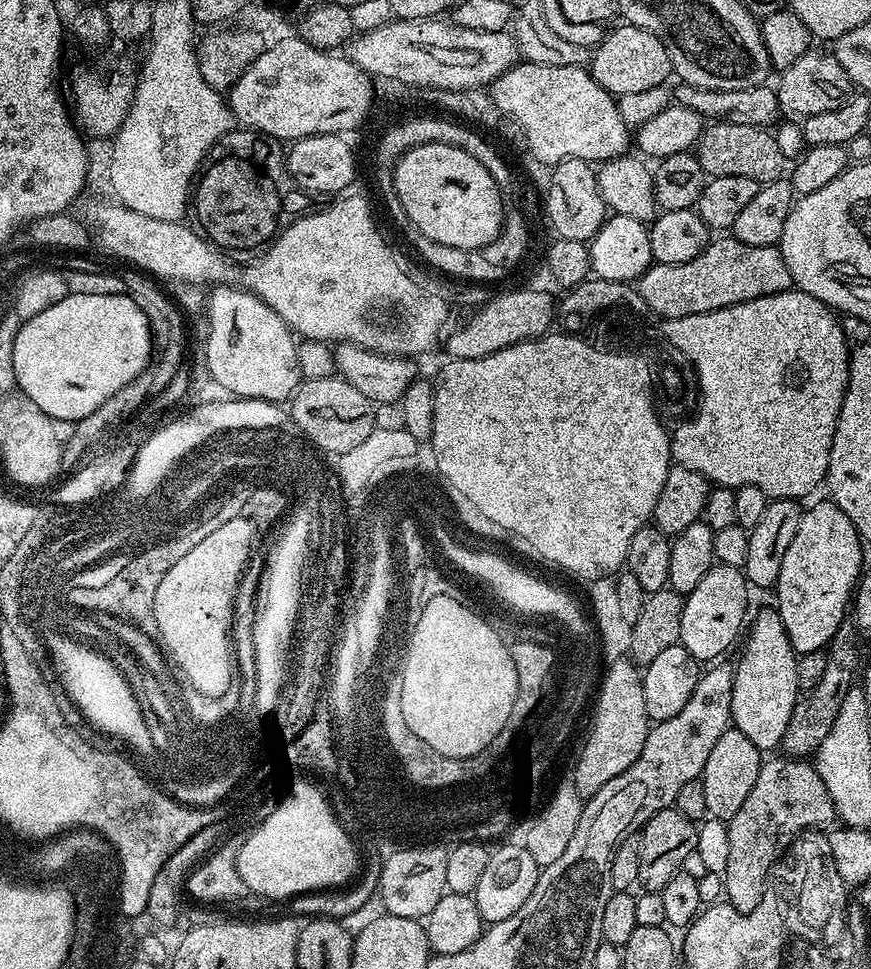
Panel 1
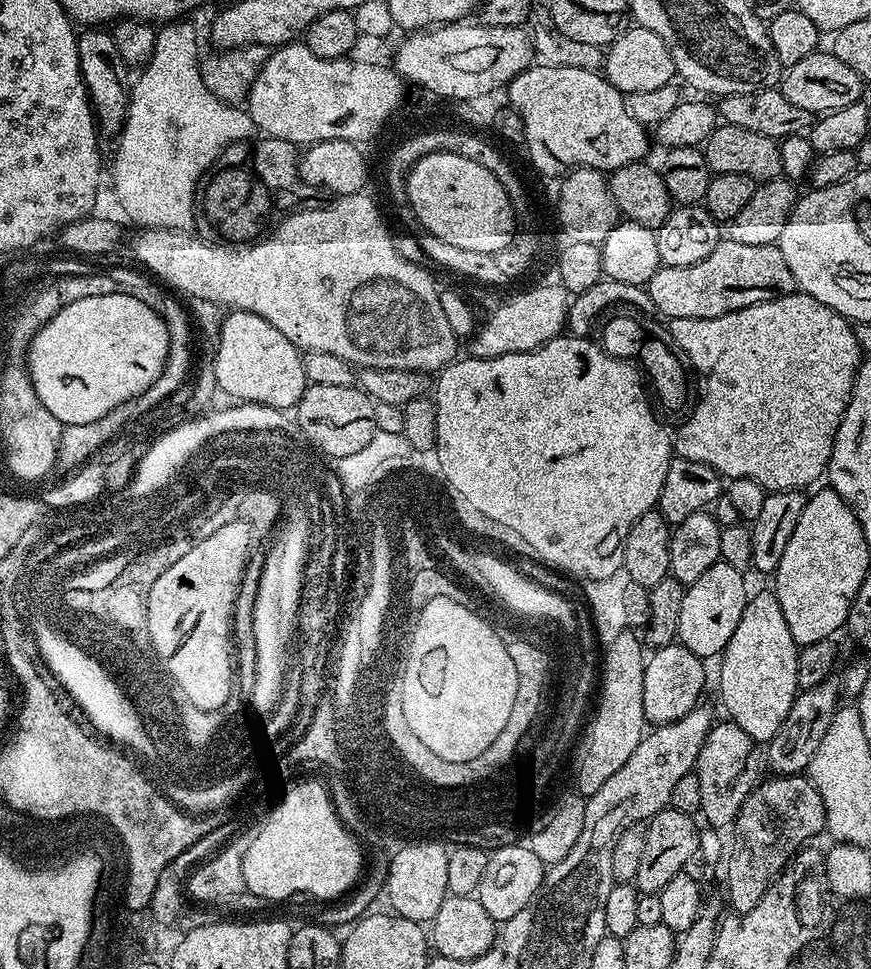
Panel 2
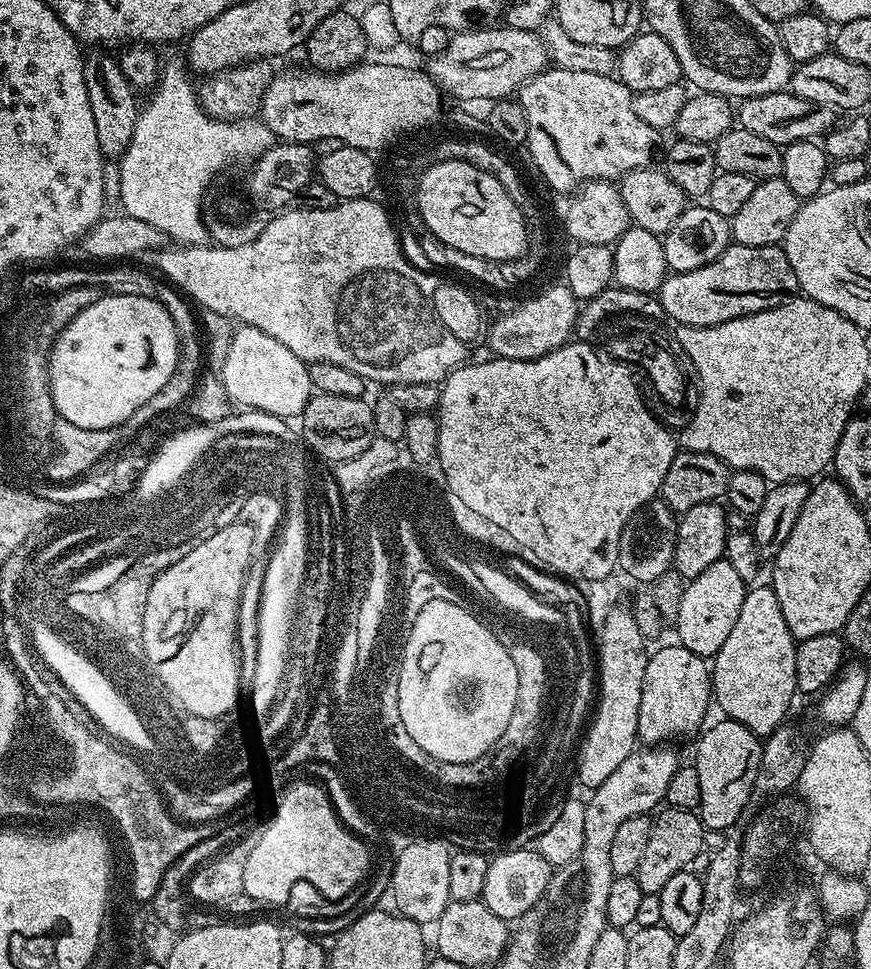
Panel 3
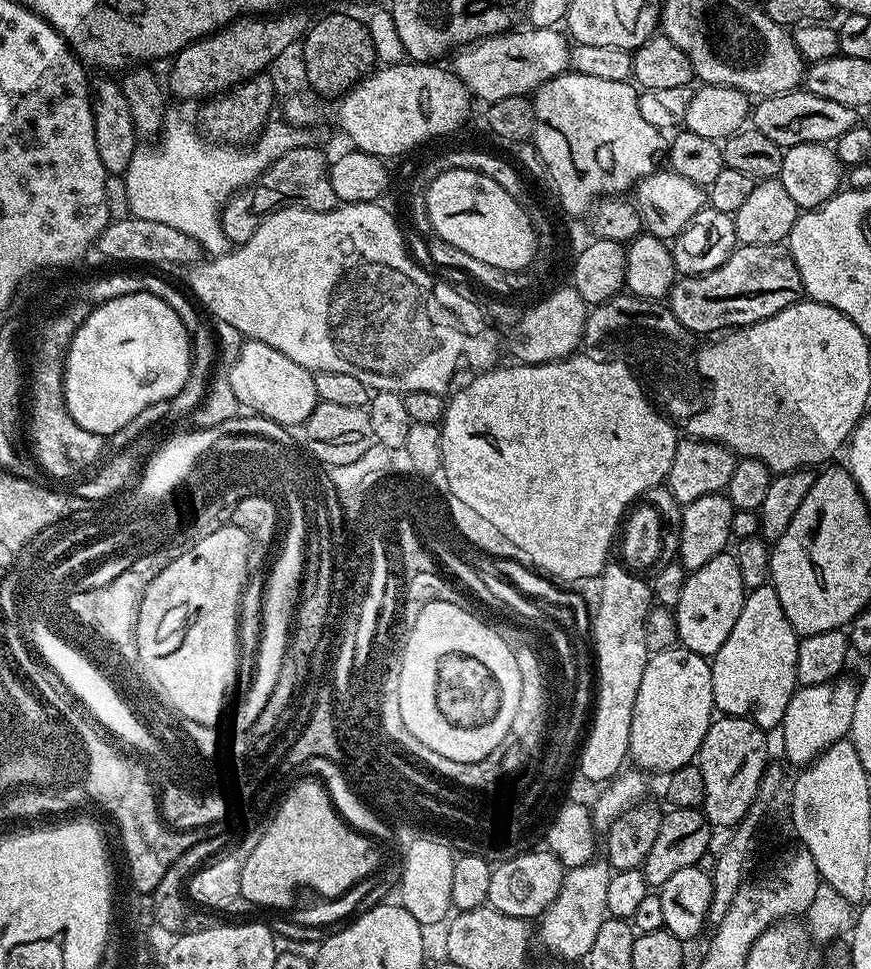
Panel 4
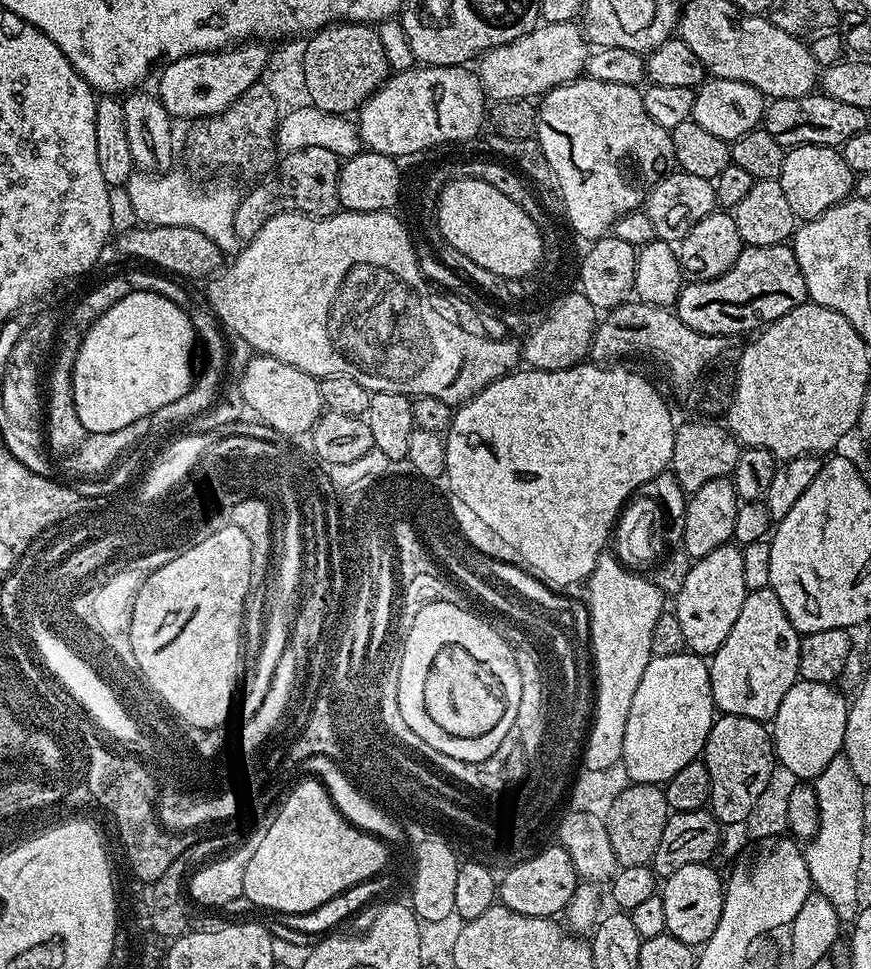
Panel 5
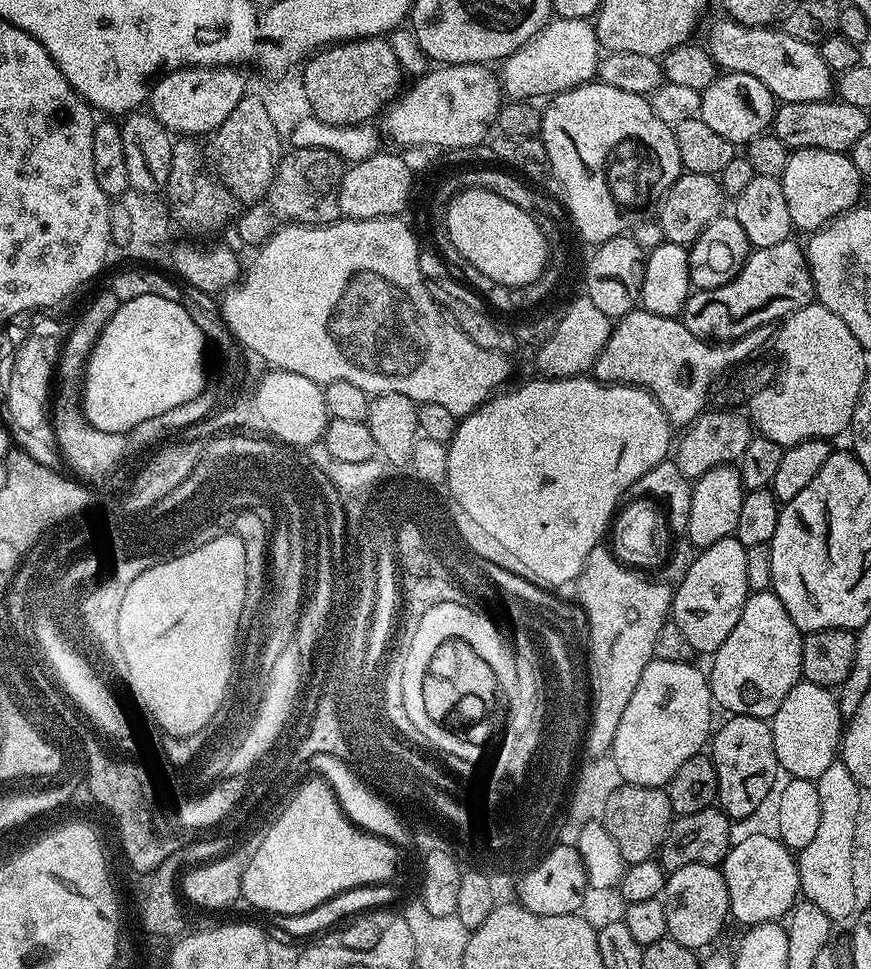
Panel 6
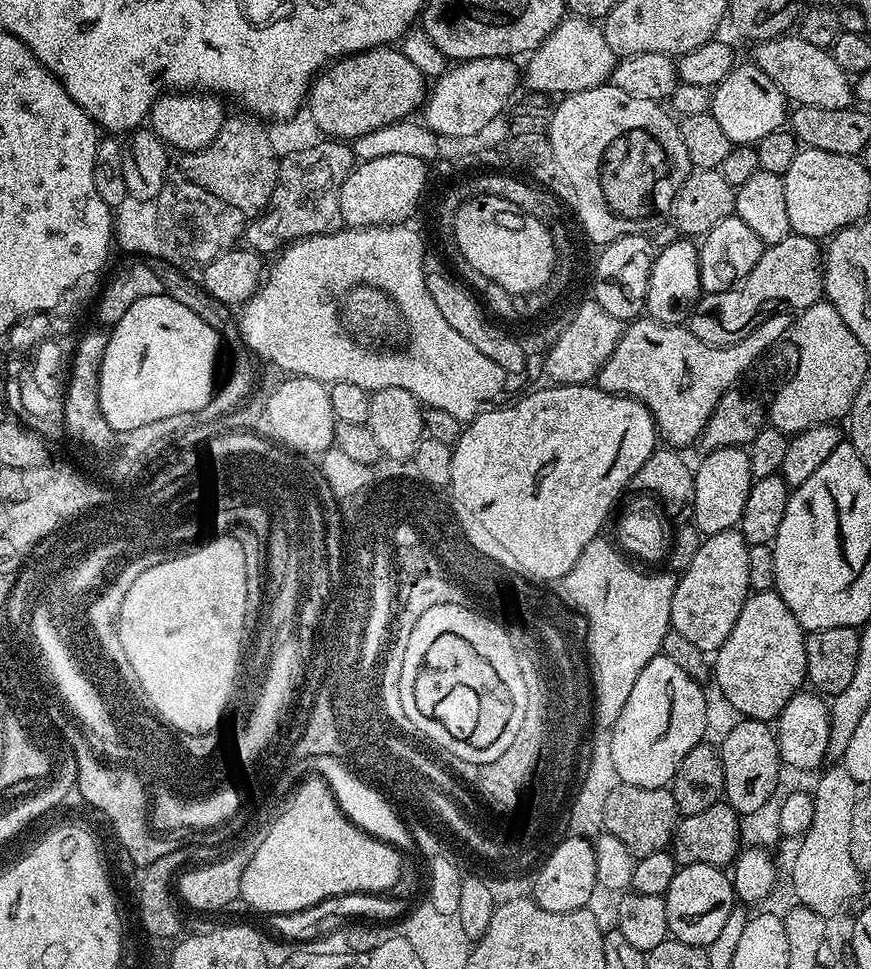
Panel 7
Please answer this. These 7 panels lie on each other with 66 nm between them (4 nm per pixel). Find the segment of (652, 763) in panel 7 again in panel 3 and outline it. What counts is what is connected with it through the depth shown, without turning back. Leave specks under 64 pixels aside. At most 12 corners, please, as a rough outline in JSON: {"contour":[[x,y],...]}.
{"contour":[[678,642],[642,678],[639,739],[695,733],[712,699],[705,657]]}

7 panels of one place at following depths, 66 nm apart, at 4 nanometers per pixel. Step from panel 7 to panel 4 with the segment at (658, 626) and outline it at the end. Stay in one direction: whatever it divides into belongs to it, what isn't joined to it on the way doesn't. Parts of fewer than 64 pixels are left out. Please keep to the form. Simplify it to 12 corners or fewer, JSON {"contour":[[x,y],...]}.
{"contour":[[623,563],[590,620],[594,711],[578,759],[611,780],[629,759],[650,655],[651,587]]}

